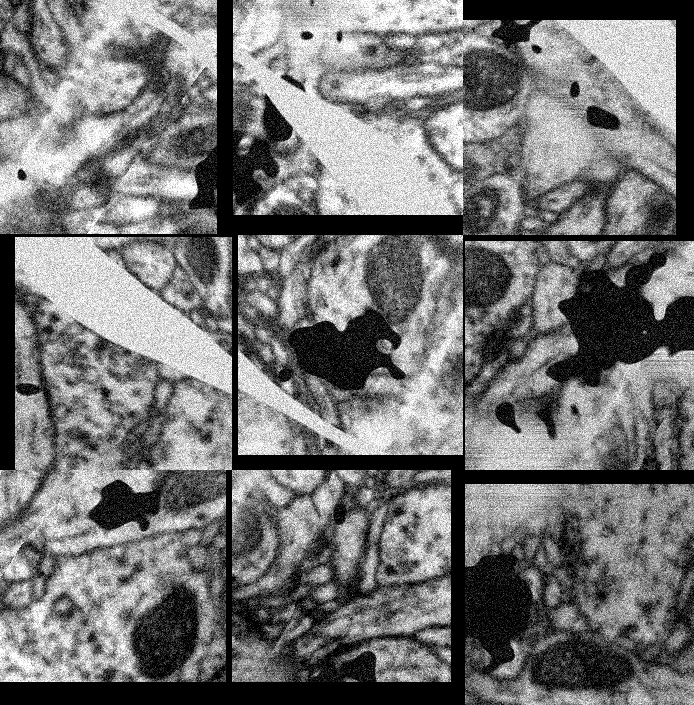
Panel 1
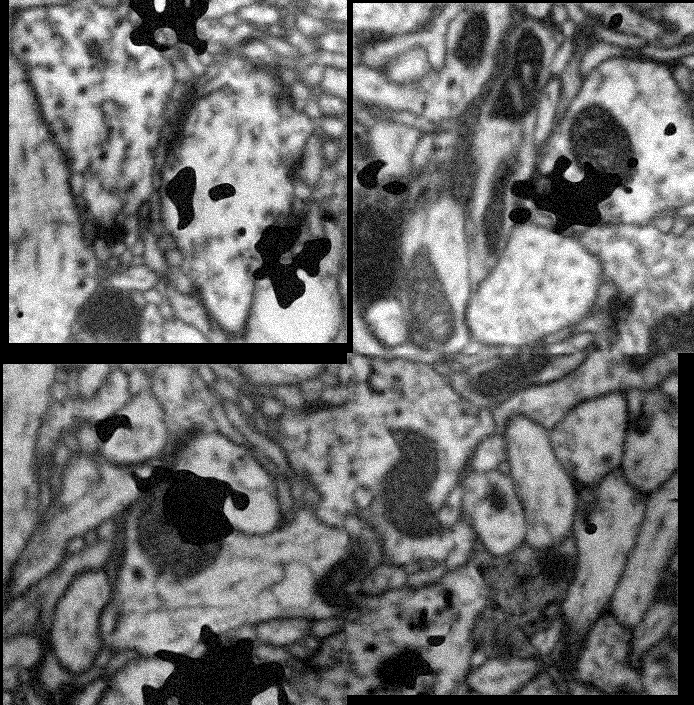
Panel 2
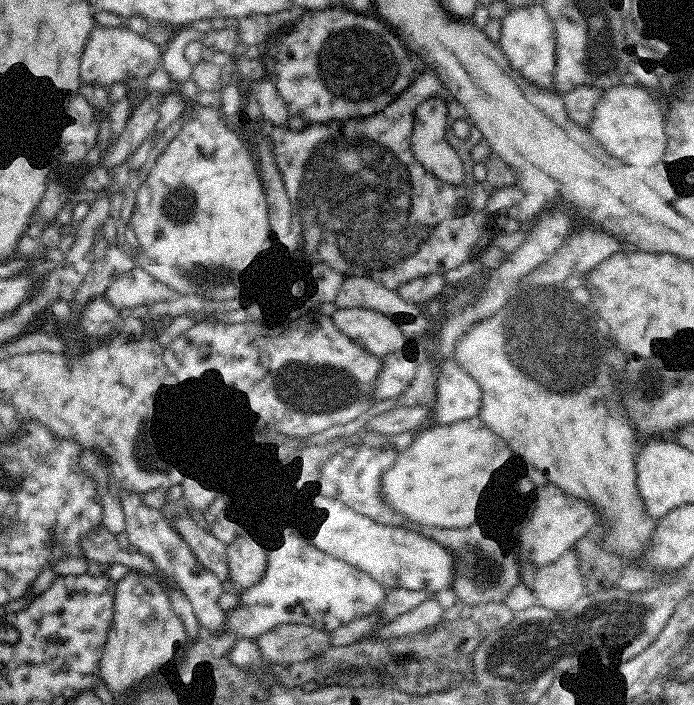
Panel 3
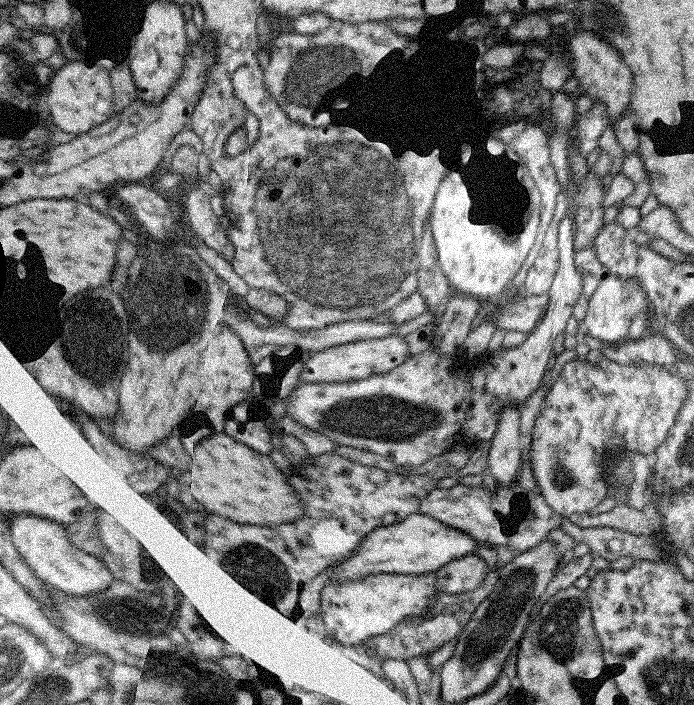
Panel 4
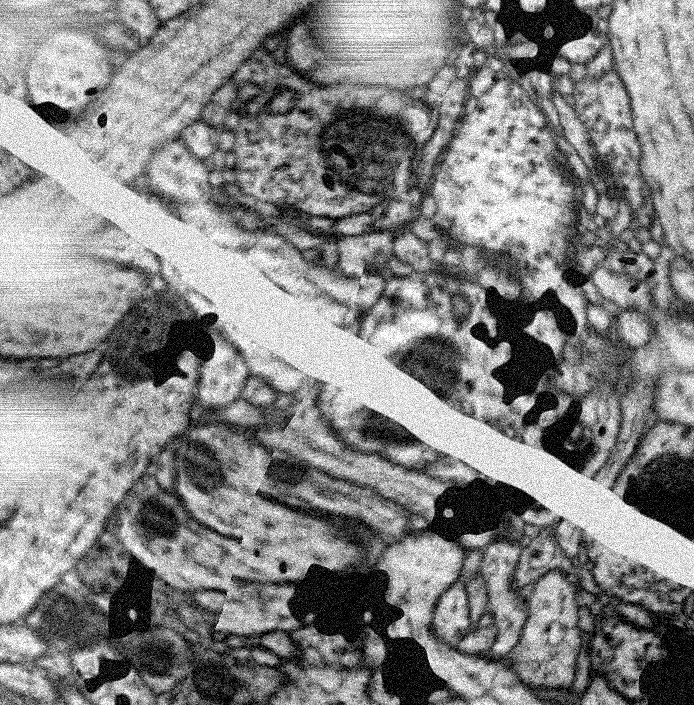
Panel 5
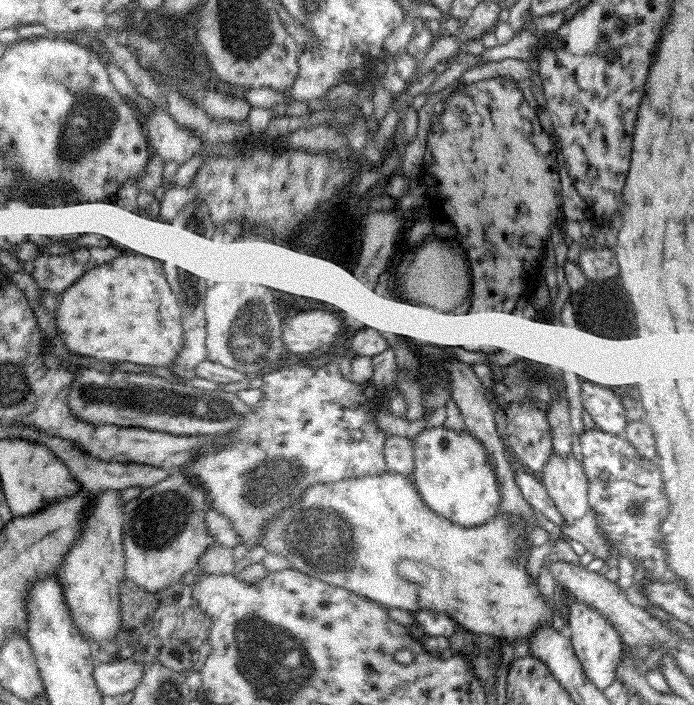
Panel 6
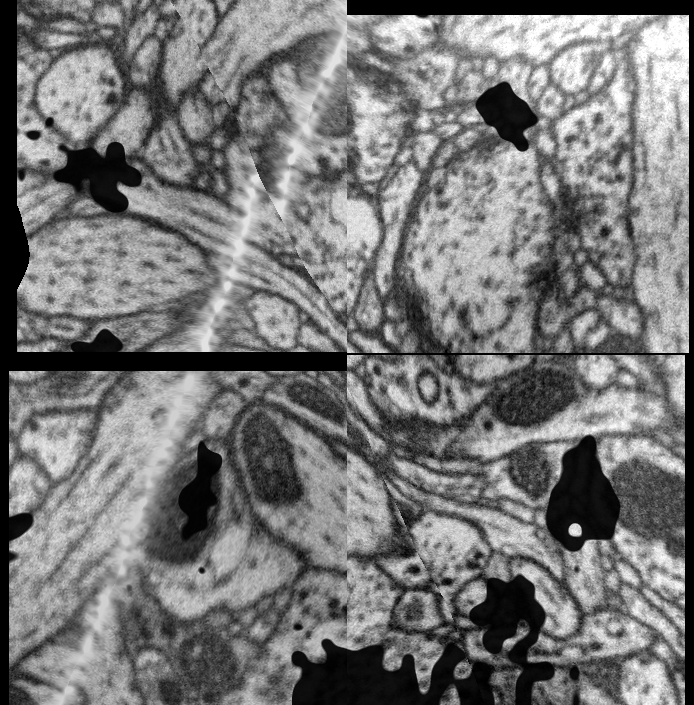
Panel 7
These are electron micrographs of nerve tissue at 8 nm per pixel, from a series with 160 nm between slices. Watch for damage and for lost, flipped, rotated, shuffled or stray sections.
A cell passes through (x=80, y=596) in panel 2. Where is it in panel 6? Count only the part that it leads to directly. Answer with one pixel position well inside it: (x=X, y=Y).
(x=597, y=646)

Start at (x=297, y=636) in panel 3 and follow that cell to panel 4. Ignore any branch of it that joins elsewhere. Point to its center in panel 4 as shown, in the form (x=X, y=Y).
(x=427, y=683)

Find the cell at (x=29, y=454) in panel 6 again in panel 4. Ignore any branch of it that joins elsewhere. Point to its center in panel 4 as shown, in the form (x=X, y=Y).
(x=29, y=480)

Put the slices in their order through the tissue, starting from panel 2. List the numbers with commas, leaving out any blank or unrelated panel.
2, 6, 1, 7, 5, 3, 4

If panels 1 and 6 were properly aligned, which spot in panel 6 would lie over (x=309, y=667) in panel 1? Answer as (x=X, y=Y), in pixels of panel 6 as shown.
(x=168, y=291)

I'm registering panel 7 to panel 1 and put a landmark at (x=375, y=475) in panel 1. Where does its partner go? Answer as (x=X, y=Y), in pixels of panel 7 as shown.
(x=133, y=26)

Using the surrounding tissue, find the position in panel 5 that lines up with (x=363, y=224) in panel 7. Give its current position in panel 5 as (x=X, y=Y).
(x=397, y=126)

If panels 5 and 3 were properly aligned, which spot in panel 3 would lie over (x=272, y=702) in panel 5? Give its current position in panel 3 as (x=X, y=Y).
(x=415, y=658)

